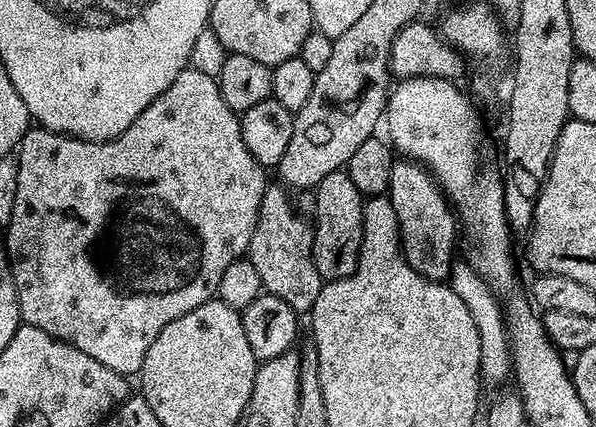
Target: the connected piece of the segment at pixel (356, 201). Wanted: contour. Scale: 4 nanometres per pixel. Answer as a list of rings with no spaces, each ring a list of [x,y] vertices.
[[[349,170],[328,173],[324,181],[313,188],[314,195],[314,260],[323,280],[343,279],[356,269],[362,244],[362,208],[364,196],[352,182]]]

